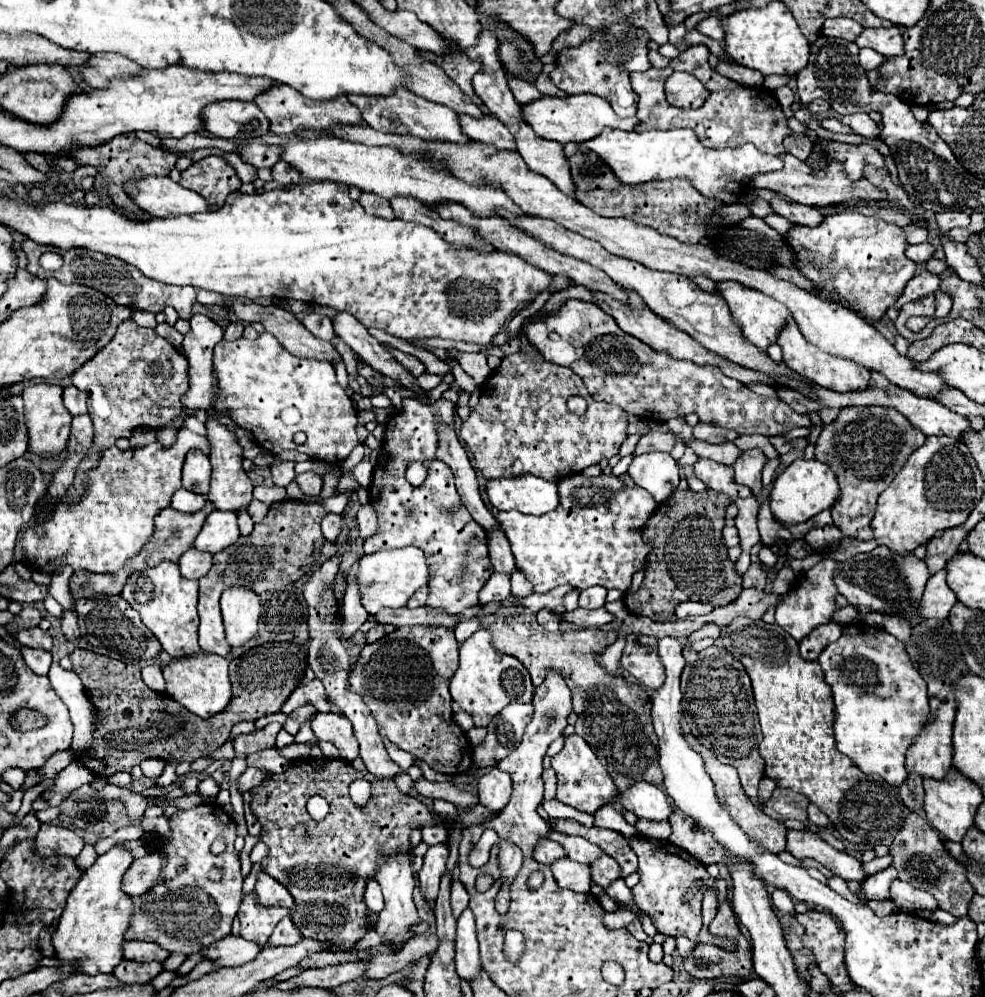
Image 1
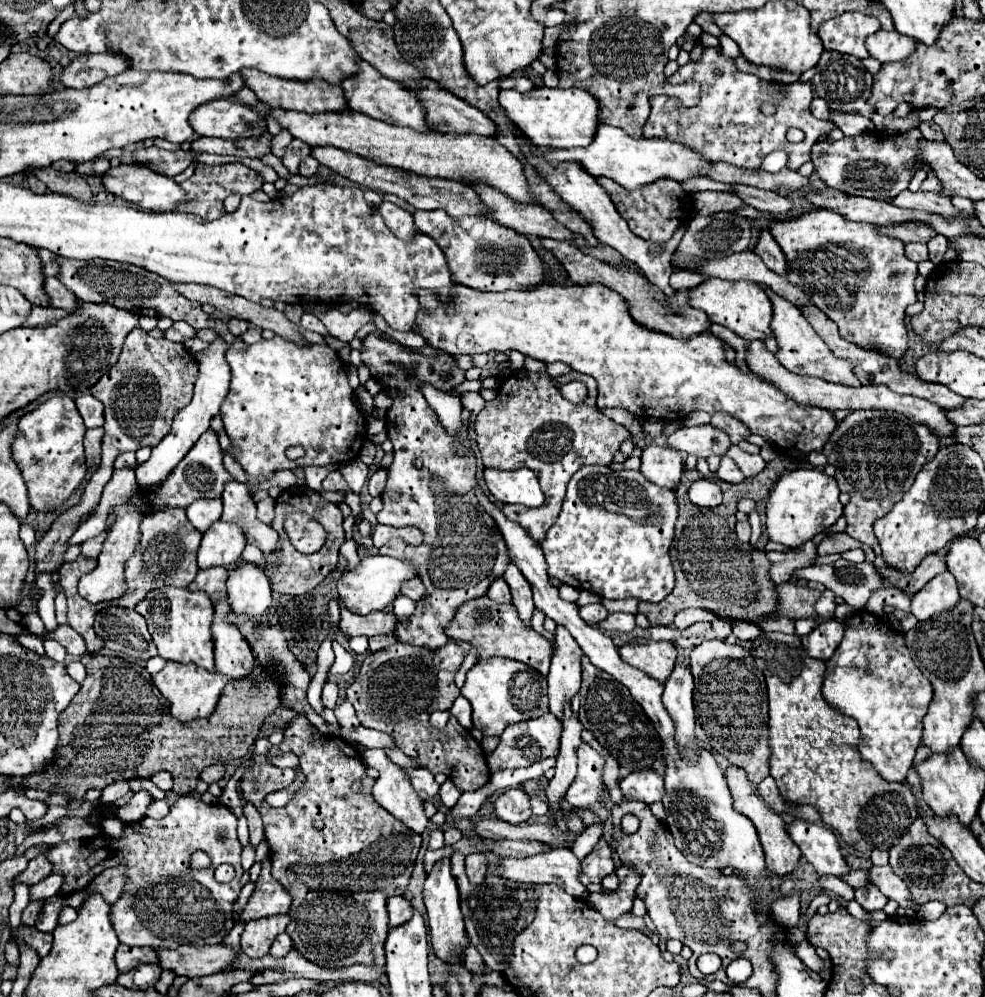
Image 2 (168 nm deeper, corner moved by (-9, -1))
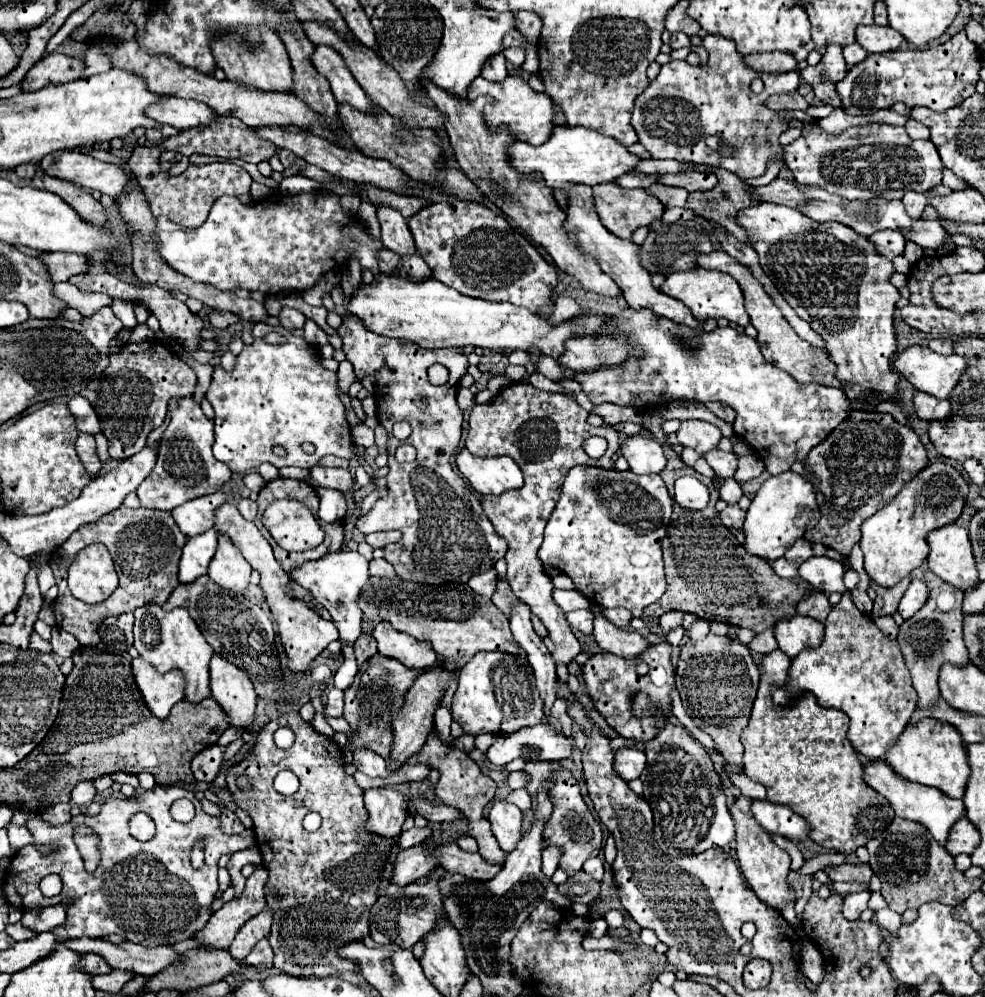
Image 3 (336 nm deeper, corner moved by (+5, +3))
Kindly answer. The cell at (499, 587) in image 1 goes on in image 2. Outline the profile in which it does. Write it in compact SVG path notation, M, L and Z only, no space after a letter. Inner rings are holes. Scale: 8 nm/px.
M502 577L496 579L496 581L490 585L490 589L488 589L488 597L490 597L492 601L496 601L496 603L510 603L510 601L512 601L512 595L510 595L508 583L506 583Z

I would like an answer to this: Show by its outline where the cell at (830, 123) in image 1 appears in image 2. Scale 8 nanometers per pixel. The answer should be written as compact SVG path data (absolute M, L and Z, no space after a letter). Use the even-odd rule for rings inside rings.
M704 49L700 61L688 61L682 65L668 83L682 83L682 79L698 79L702 85L702 99L696 107L682 107L678 99L656 95L650 97L652 113L644 125L646 137L668 137L684 143L700 151L708 161L730 163L736 167L758 169L762 159L774 151L784 149L788 153L788 167L798 169L806 161L810 161L810 149L820 139L820 135L828 135L836 125L832 121L822 121L812 117L810 101L812 101L812 83L770 83L762 81L756 75L742 73L734 67L732 59L724 59L718 49ZM762 103L774 103L776 113L764 115L760 111ZM790 127L798 127L804 131L806 139L802 143L786 141L786 131Z

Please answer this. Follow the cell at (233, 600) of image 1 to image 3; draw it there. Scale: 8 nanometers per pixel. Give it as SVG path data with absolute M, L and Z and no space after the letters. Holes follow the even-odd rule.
M218 535L218 551L210 561L208 577L216 581L220 587L226 587L234 593L244 593L250 583L252 567L240 555L232 541L226 535Z

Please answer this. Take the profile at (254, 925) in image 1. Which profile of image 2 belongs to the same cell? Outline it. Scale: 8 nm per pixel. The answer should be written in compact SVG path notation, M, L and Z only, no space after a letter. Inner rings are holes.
M276 915L276 917L262 917L256 921L248 921L246 929L242 933L242 951L248 957L264 957L270 951L270 945L274 939L286 931L290 923L288 915Z

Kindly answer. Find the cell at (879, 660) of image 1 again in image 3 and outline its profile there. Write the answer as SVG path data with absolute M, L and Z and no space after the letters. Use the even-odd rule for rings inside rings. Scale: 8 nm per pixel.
M851 592L844 593L840 603L830 611L826 623L824 623L824 641L816 649L806 649L804 653L796 655L792 659L792 665L788 669L788 679L784 687L772 689L772 703L776 705L776 711L788 707L788 701L794 701L804 691L810 691L816 695L818 705L822 707L834 707L844 711L850 717L850 729L848 739L852 747L866 757L868 761L884 759L888 747L898 739L898 735L904 731L904 727L910 721L910 715L916 709L916 691L912 687L910 671L904 665L904 657L900 651L900 645L894 639L888 639L874 621L864 615L856 605L852 603Z

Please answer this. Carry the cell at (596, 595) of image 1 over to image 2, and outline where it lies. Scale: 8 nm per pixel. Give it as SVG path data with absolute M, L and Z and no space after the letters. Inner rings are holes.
M590 603L590 605L586 605L586 607L580 607L580 615L582 615L582 619L584 619L586 623L596 625L596 623L600 623L602 619L608 617L608 611L606 611L606 607L604 607L602 603Z

